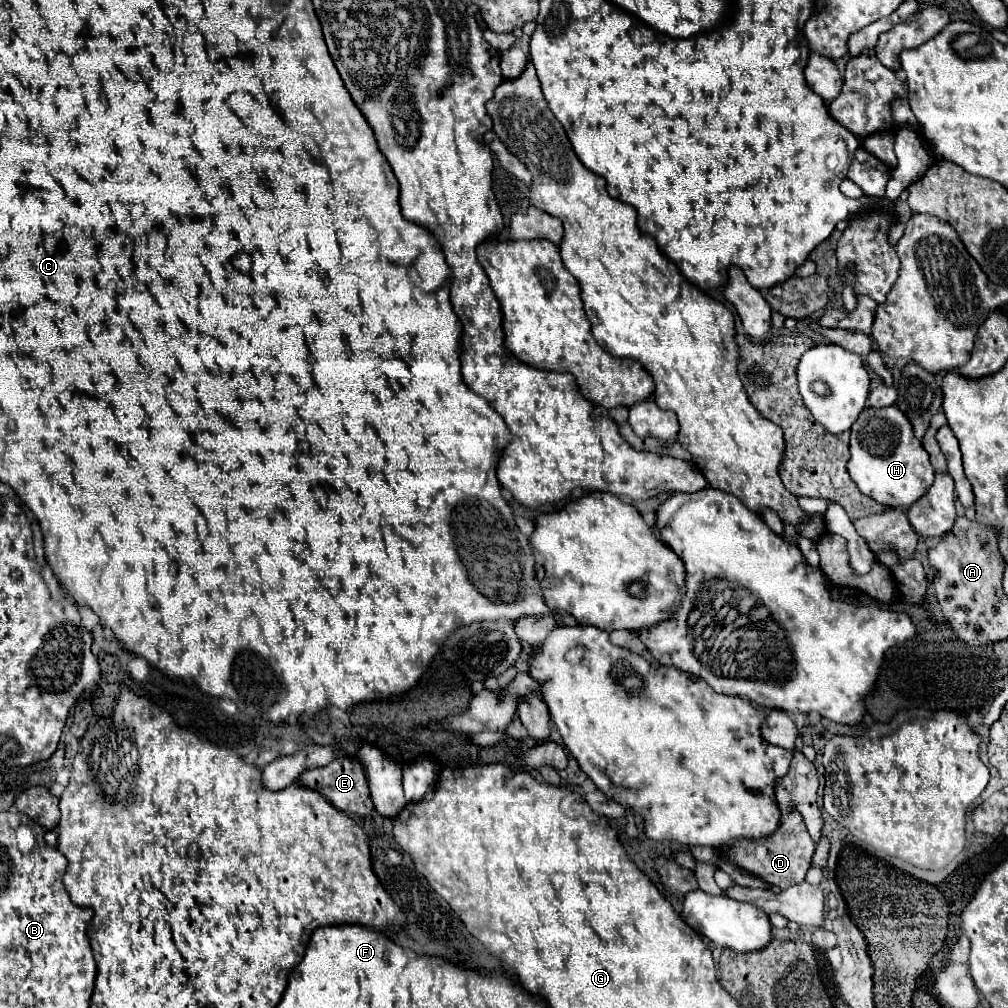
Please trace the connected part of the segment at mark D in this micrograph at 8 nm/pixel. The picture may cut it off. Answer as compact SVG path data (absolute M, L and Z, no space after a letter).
M790 809L788 813L782 813L780 825L774 831L774 835L762 837L762 839L736 839L718 849L720 849L720 855L732 865L736 865L738 869L770 885L778 885L780 889L786 889L794 883L804 881L814 855L814 841L808 835L800 815L796 815L796 809Z

